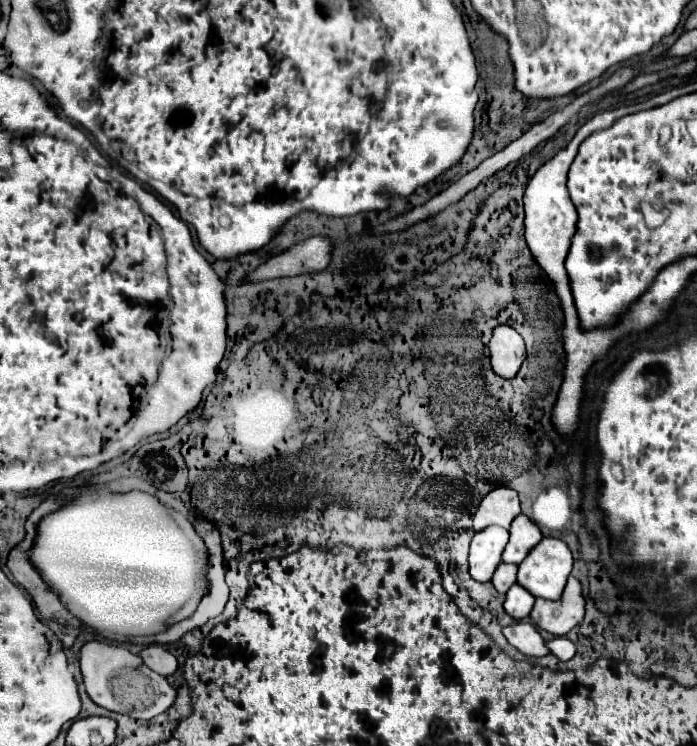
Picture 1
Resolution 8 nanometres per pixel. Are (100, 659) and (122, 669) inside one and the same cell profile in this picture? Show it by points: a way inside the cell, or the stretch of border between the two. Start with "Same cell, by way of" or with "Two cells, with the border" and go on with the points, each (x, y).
Same cell, by way of (110, 667)

